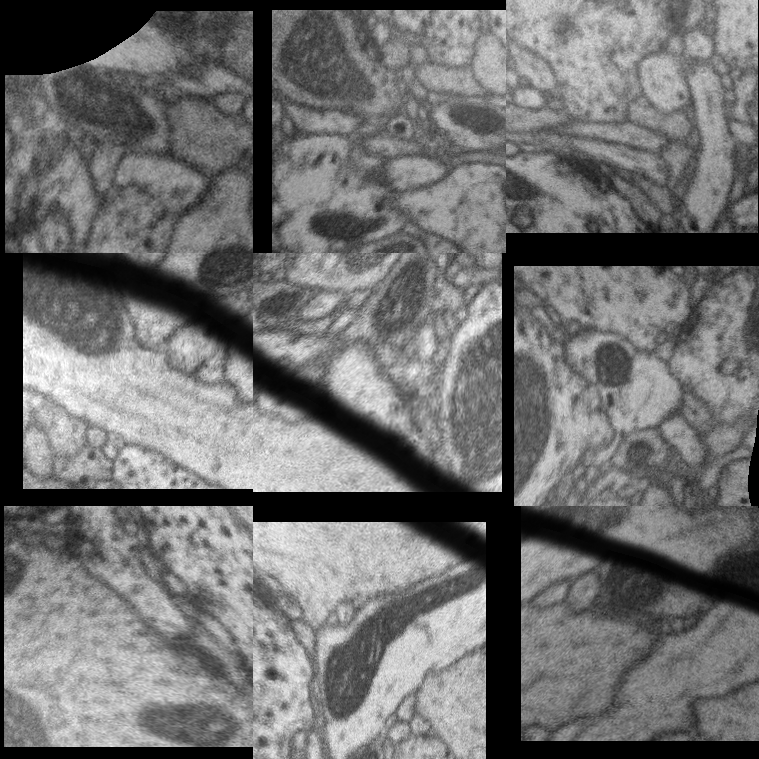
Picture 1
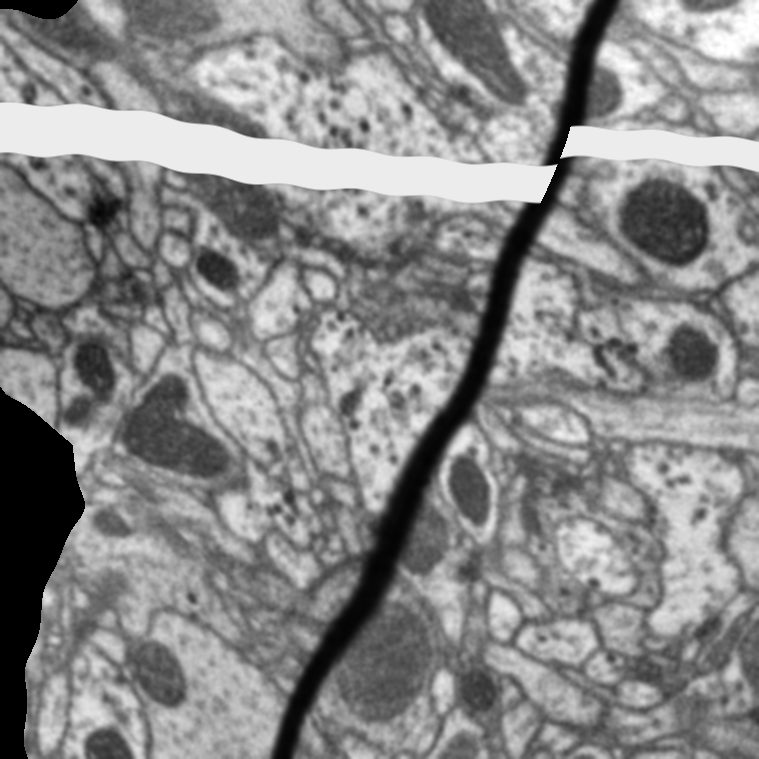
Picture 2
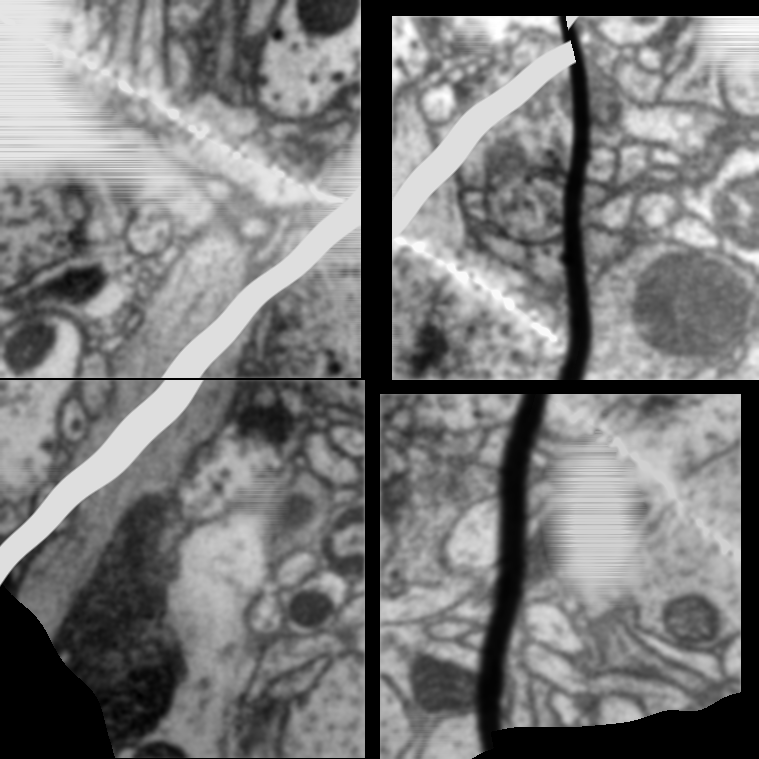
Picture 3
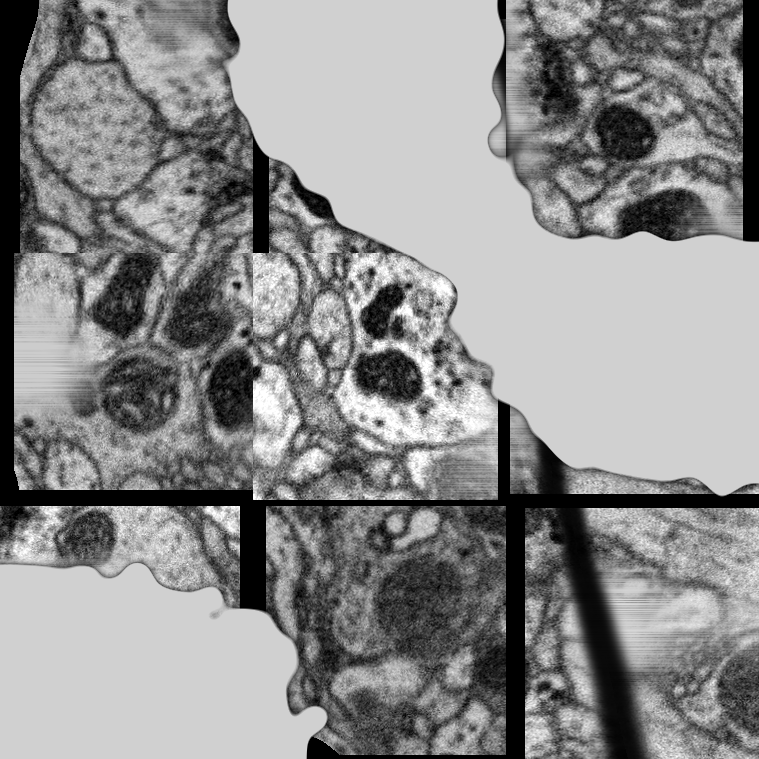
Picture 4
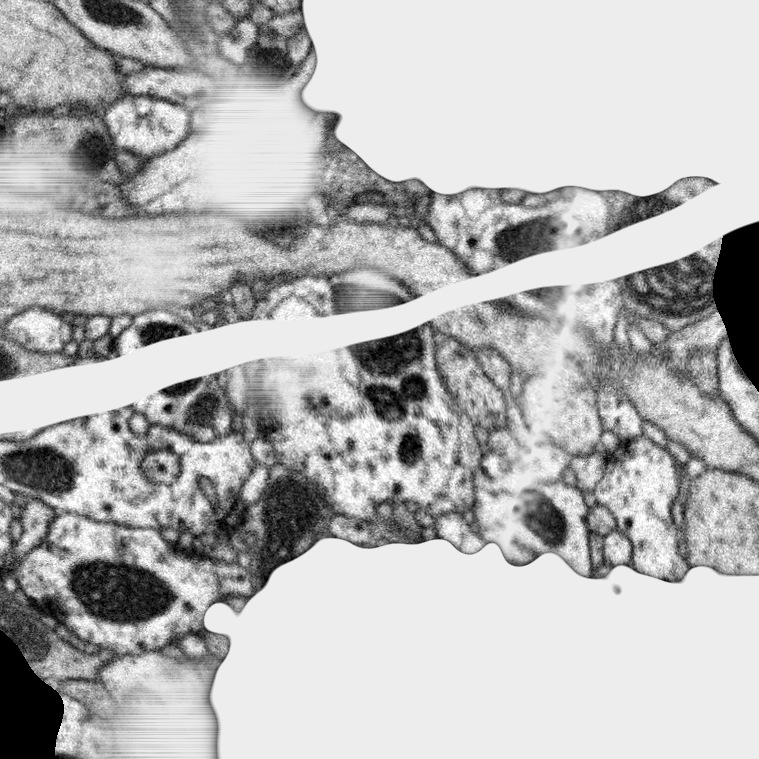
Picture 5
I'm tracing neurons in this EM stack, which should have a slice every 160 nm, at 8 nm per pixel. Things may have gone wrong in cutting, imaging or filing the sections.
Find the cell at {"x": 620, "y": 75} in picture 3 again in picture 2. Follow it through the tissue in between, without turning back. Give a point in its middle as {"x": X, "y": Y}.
{"x": 622, "y": 624}

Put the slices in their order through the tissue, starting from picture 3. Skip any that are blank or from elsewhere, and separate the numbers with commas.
3, 2, 4, 5, 1

